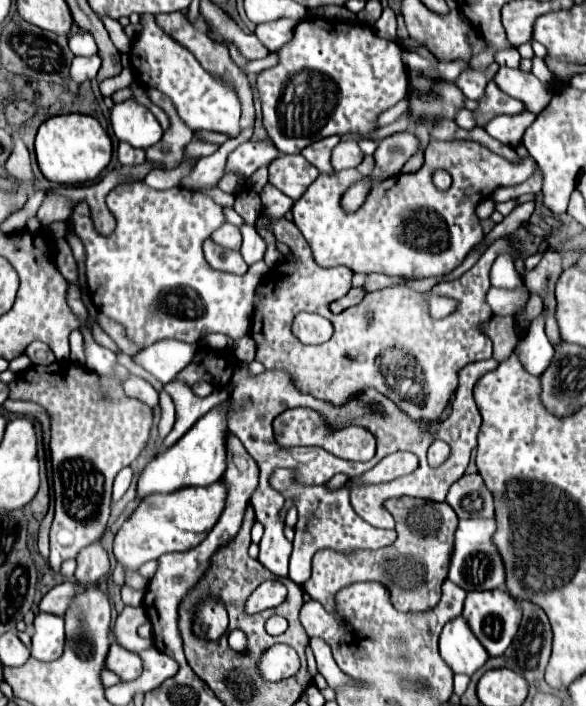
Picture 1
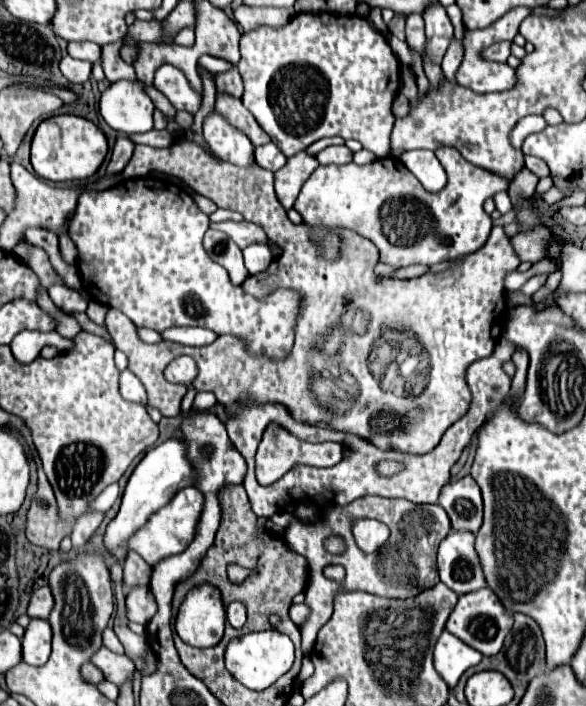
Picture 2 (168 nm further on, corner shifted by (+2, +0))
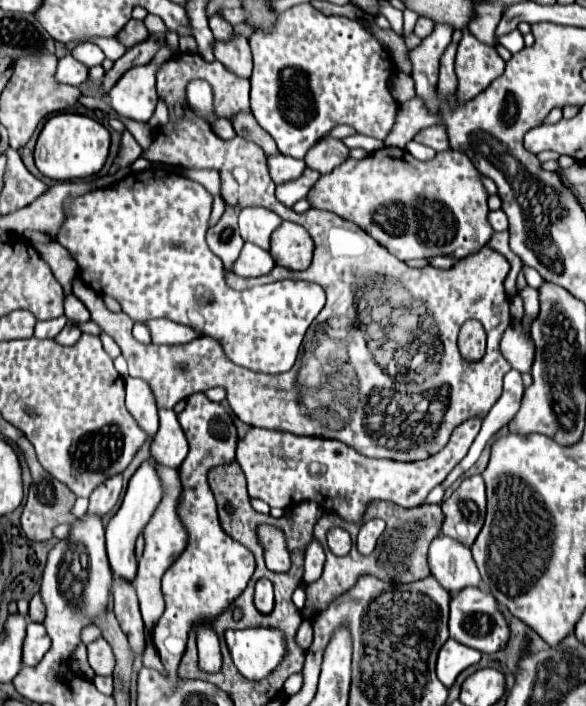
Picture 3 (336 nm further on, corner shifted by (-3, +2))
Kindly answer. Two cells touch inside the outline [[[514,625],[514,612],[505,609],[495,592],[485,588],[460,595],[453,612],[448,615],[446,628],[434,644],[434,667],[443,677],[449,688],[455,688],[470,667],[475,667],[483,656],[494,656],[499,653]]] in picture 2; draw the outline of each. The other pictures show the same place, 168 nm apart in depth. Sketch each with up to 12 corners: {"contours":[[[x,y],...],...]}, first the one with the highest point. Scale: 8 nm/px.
{"contours":[[[486,586],[460,595],[446,629],[484,656],[512,630]],[[444,628],[434,667],[455,688],[483,654]]]}

